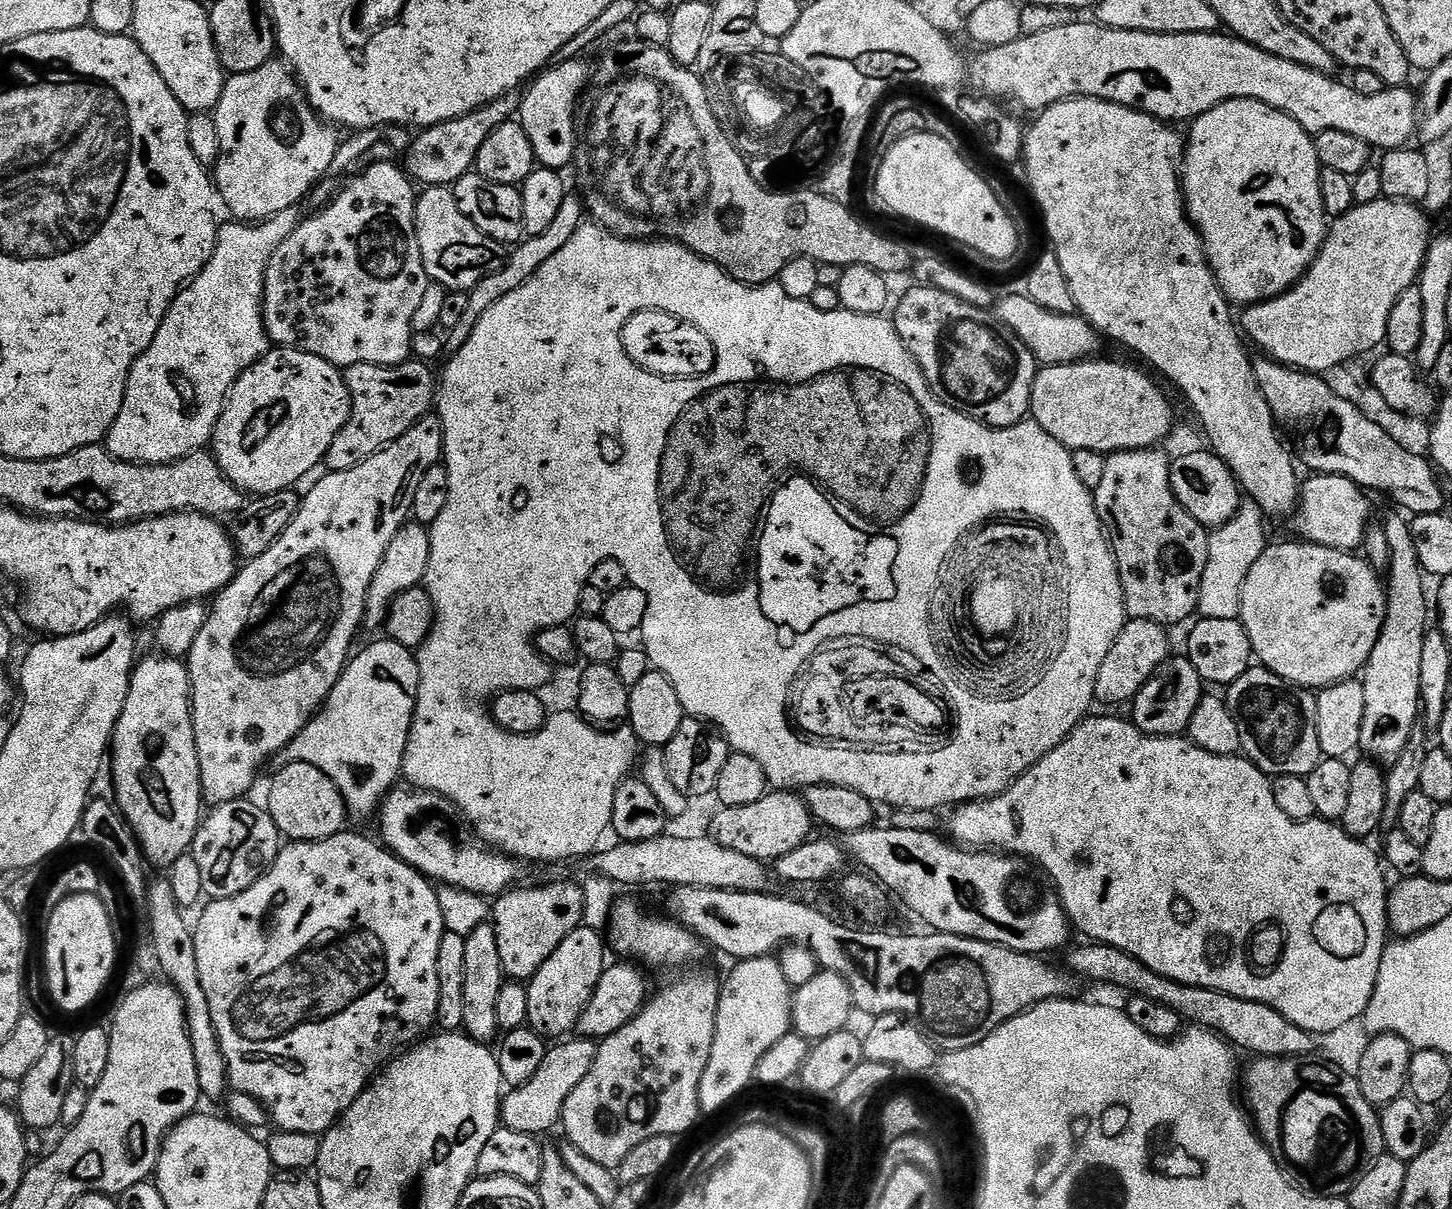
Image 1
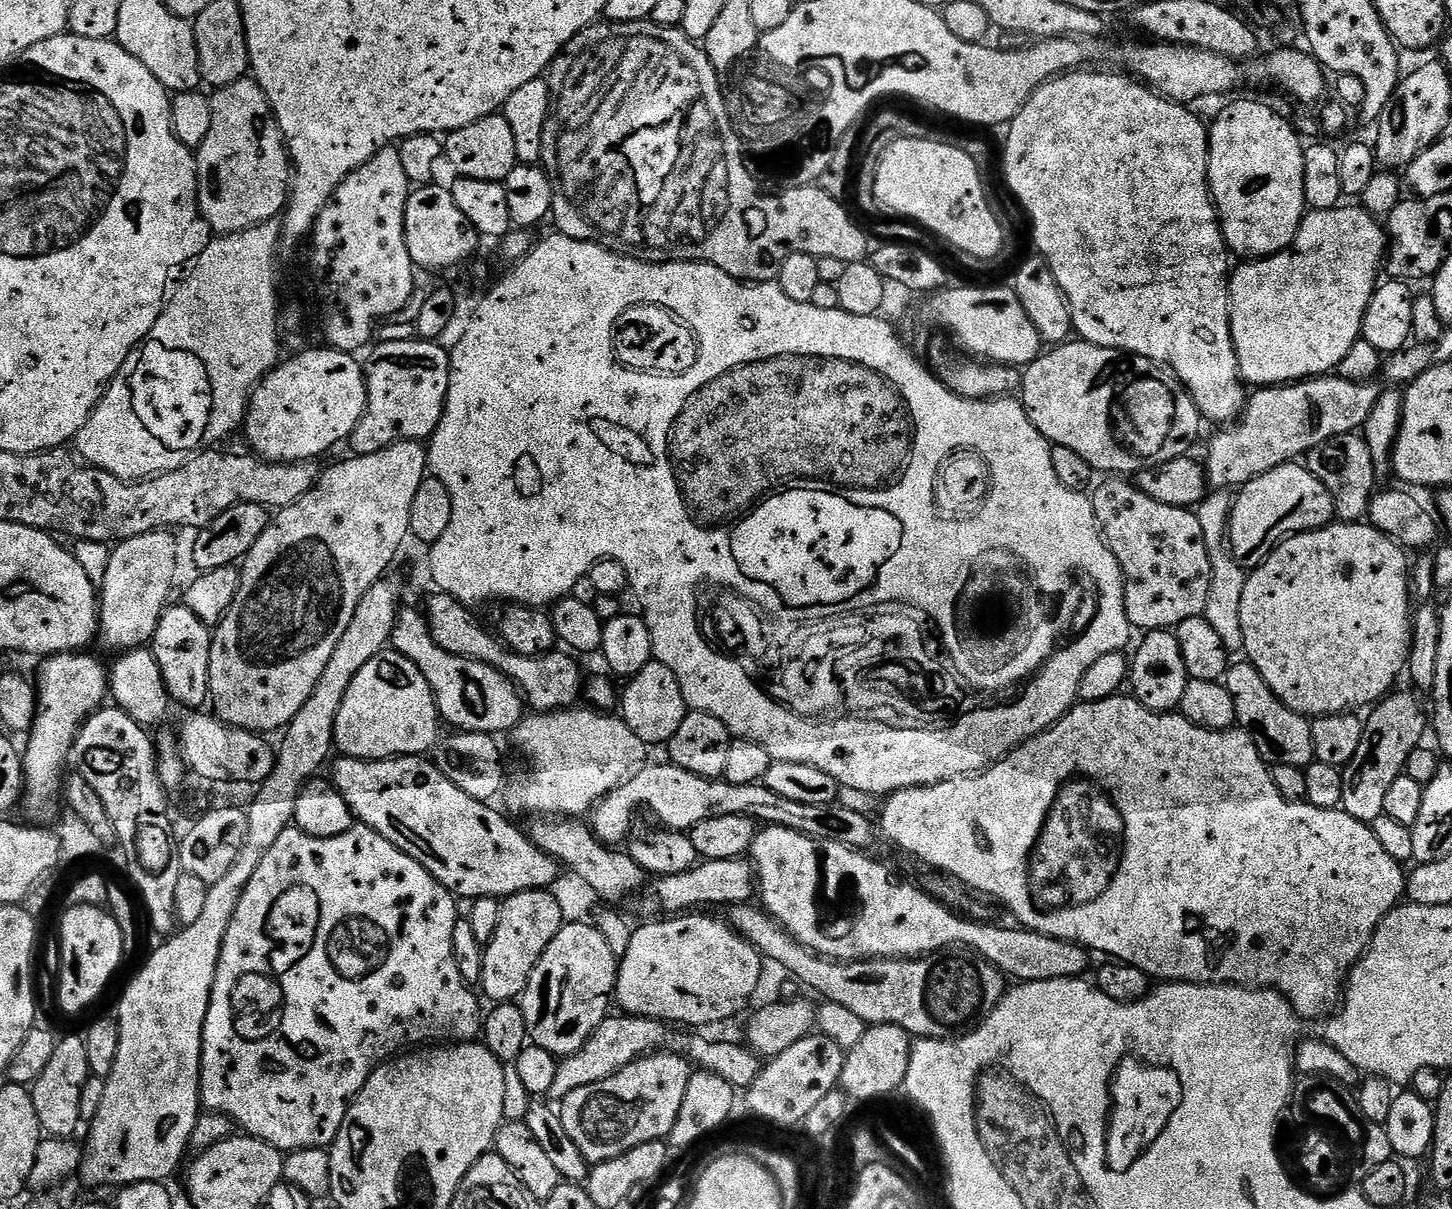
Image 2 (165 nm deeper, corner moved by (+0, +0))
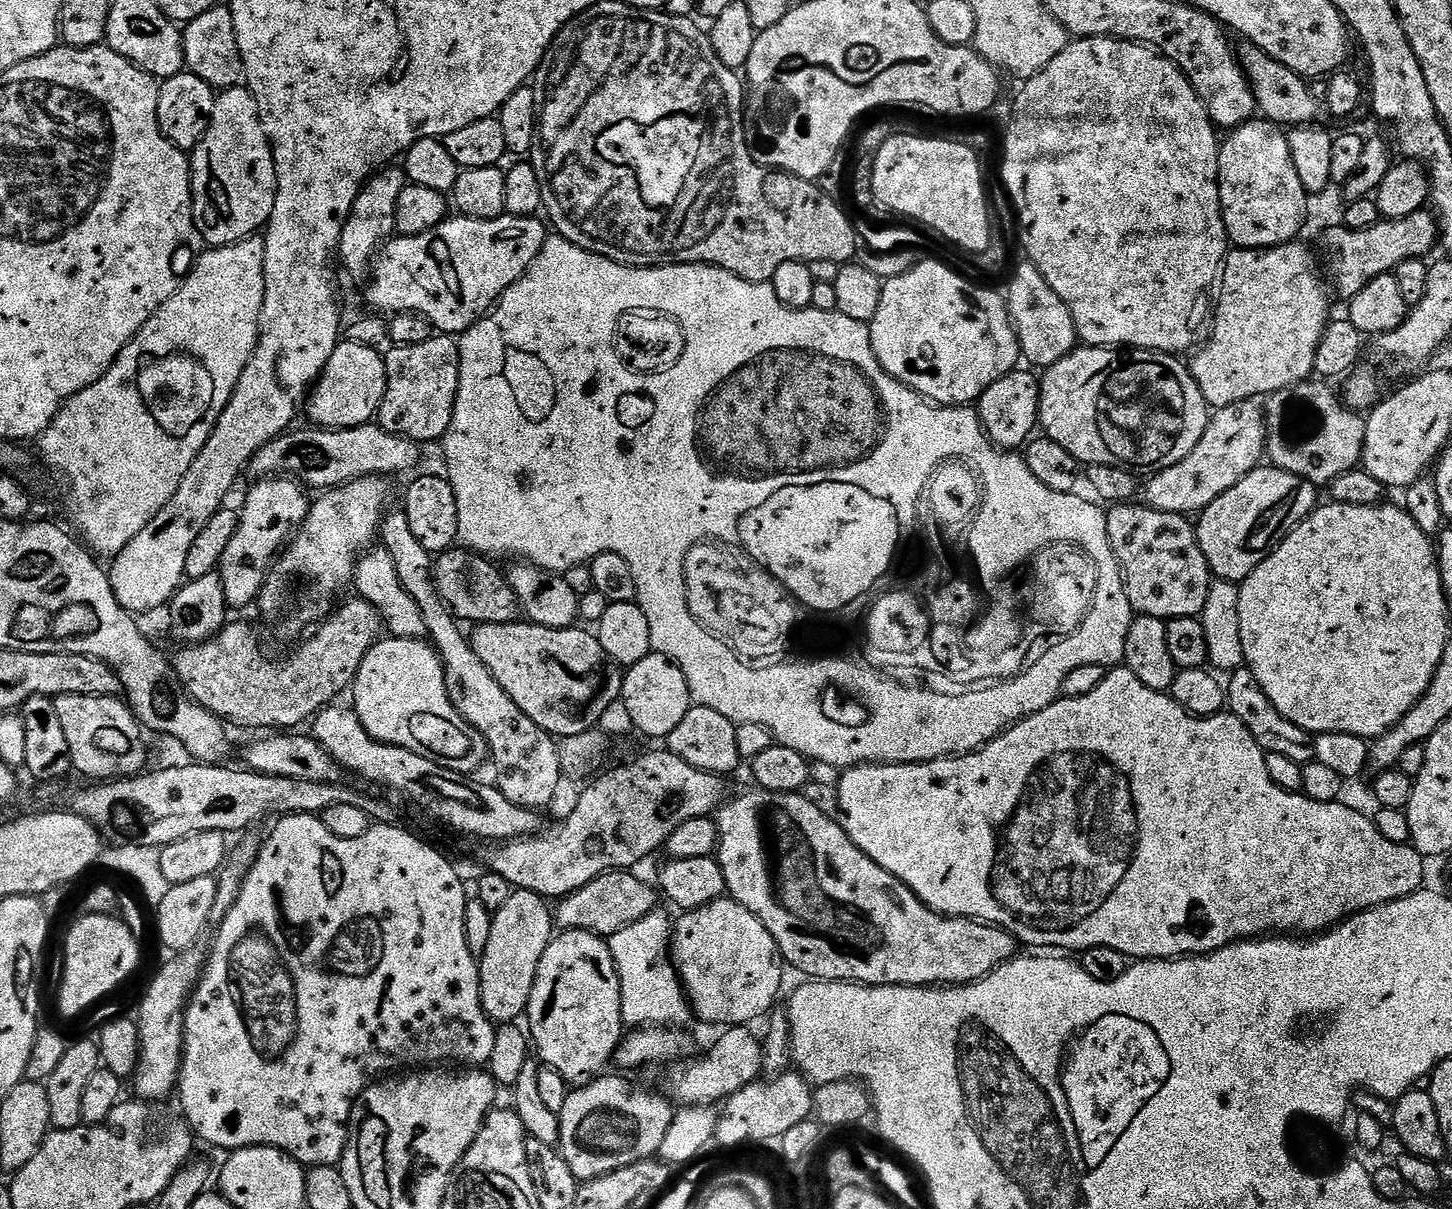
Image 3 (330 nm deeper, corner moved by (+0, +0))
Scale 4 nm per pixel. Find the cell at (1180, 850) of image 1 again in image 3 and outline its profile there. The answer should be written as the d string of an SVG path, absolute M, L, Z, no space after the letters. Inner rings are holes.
M1117 666L1109 671L1090 690L1090 694L1082 694L1073 700L1061 698L1055 700L1050 706L1038 710L1034 714L1024 717L1018 723L995 736L989 744L983 744L974 752L968 752L965 756L950 756L943 760L927 760L921 764L856 764L852 768L845 768L839 773L840 781L836 784L836 804L840 807L838 819L844 827L844 833L851 838L856 845L863 850L868 857L878 866L882 866L890 874L894 874L907 886L914 895L921 900L927 908L941 912L943 916L963 916L966 920L978 920L986 924L994 924L997 928L1004 928L1009 934L1015 936L1021 945L1033 944L1036 950L1064 950L1060 948L1097 948L1098 946L1110 946L1118 950L1122 955L1131 958L1133 961L1141 960L1175 960L1181 956L1204 956L1228 944L1234 944L1237 940L1250 940L1269 934L1319 934L1327 932L1328 929L1336 927L1345 917L1355 916L1357 912L1365 912L1367 908L1377 908L1380 904L1389 904L1398 898L1406 898L1410 894L1421 891L1424 880L1425 857L1421 856L1417 848L1411 843L1399 844L1390 842L1378 834L1375 823L1368 820L1356 808L1347 808L1344 802L1327 804L1326 802L1314 802L1302 794L1287 792L1274 782L1270 782L1270 774L1266 770L1266 753L1260 749L1258 742L1254 742L1254 734L1238 722L1238 718L1231 714L1218 716L1192 716L1178 702L1172 699L1168 692L1150 690L1142 682L1138 682L1127 666Z

